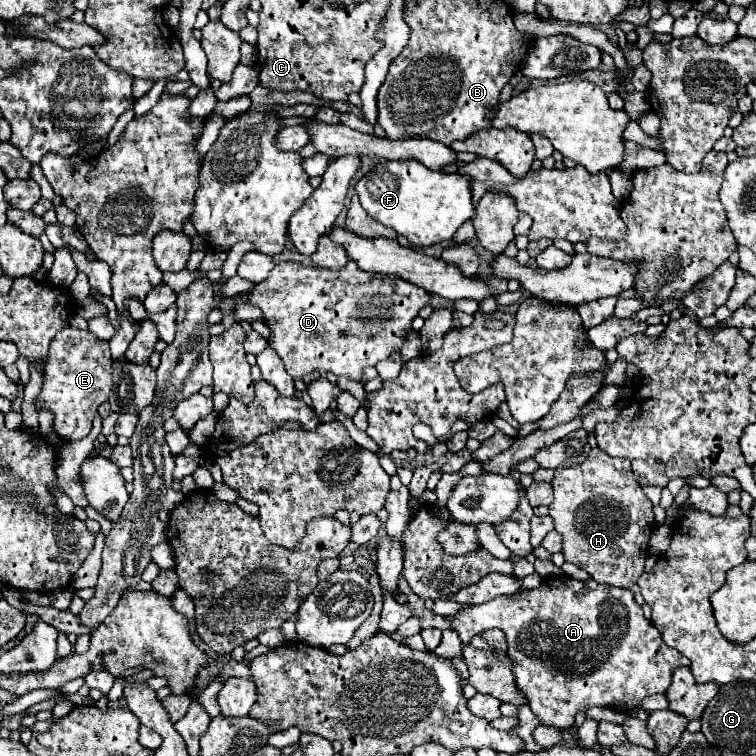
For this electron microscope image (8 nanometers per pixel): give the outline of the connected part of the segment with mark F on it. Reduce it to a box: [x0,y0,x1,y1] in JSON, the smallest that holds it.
[355,160,475,248]

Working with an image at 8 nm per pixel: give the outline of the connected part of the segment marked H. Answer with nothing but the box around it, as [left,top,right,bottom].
[549,448,655,592]

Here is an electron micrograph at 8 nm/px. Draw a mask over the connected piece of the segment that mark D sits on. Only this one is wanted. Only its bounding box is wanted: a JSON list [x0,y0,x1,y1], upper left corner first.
[219,260,429,380]

